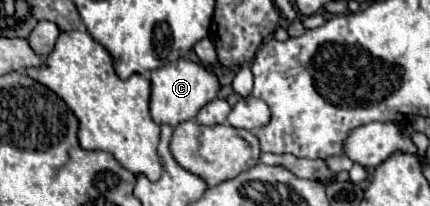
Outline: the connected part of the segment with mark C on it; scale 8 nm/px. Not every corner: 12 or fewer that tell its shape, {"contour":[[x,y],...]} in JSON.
{"contour":[[187,58],[153,70],[151,118],[173,128],[217,98],[217,76]]}

